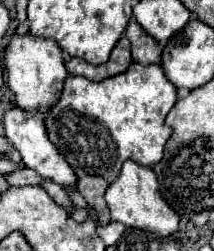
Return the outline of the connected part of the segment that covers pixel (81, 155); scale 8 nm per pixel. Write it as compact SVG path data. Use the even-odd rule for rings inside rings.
M134 62L128 72L118 74L114 78L106 78L102 82L92 82L82 76L68 76L60 100L46 116L46 130L50 140L56 144L60 154L68 160L68 164L76 170L78 176L94 174L112 182L114 178L118 178L124 160L134 160L136 164L148 168L160 162L160 158L164 156L166 140L172 136L172 128L166 126L164 120L176 100L176 88L164 76L162 66L142 66Z

